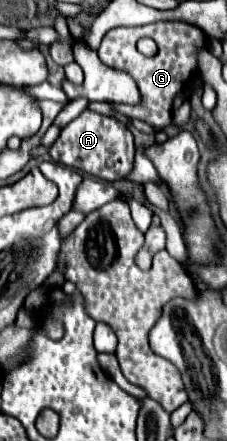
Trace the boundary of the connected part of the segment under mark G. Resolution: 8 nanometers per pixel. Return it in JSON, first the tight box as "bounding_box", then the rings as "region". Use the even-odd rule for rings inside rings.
{"bounding_box":[98,23,206,128],"region":[[[187,23],[154,24],[154,26],[140,26],[140,28],[114,28],[108,30],[102,38],[102,44],[98,48],[100,60],[104,60],[106,66],[118,68],[126,74],[130,74],[140,92],[142,92],[142,104],[140,106],[114,106],[120,114],[144,120],[150,126],[166,128],[172,122],[172,100],[182,90],[182,86],[196,82],[196,52],[206,42],[206,34],[196,26]],[[140,38],[152,38],[158,44],[158,54],[152,58],[146,58],[136,50],[136,42]]]}

